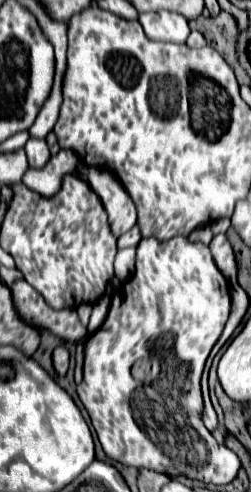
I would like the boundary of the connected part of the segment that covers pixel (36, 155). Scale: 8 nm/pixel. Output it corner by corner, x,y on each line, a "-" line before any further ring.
30,138
28,144
24,146
24,150
26,150
26,156
28,156
30,168
42,168
42,166
46,166
46,162
50,160
50,152
48,152
46,140

